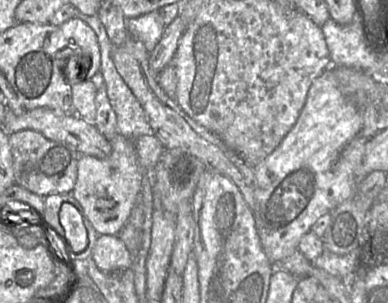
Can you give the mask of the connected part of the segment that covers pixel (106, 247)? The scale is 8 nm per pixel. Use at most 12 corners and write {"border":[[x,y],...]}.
{"border":[[100,235],[92,258],[105,272],[131,267],[117,235]]}

